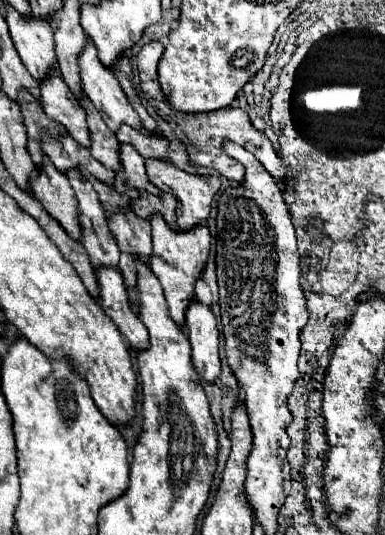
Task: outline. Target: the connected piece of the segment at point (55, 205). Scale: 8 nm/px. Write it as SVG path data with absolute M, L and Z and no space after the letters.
M44 160L44 168L40 170L38 178L32 180L32 190L46 212L50 212L50 216L54 216L54 220L58 220L58 224L66 230L66 234L80 242L80 210L68 178L58 174L54 164Z

